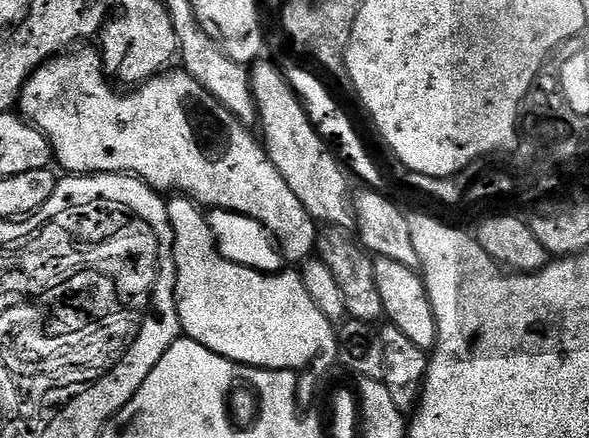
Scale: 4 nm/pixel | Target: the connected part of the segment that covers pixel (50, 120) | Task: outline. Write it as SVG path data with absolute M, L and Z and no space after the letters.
M75 48L70 52L64 52L58 57L50 58L43 66L37 68L37 72L33 72L33 76L29 76L29 80L25 84L25 88L19 93L17 110L22 117L26 118L32 126L38 128L51 142L51 153L56 163L67 169L66 173L71 176L82 176L84 174L132 174L135 178L140 178L142 182L149 185L160 192L168 192L167 190L178 191L180 195L186 196L192 202L203 208L214 208L216 210L234 210L239 214L249 214L256 219L260 219L264 228L267 229L271 237L277 243L284 259L288 263L296 262L302 264L308 258L315 254L315 240L317 237L317 223L306 210L299 208L290 210L283 201L293 199L293 192L289 188L289 184L285 184L285 179L281 176L281 172L277 172L275 165L269 160L266 149L258 137L255 138L250 134L248 127L244 123L237 120L237 116L233 116L233 112L229 112L229 108L221 105L216 98L213 97L206 88L197 80L193 80L193 76L189 76L186 70L182 68L168 68L155 78L151 78L148 82L144 82L141 86L128 89L120 96L120 91L109 81L104 69L103 59L98 53L95 54L91 50L83 50L87 48Z

